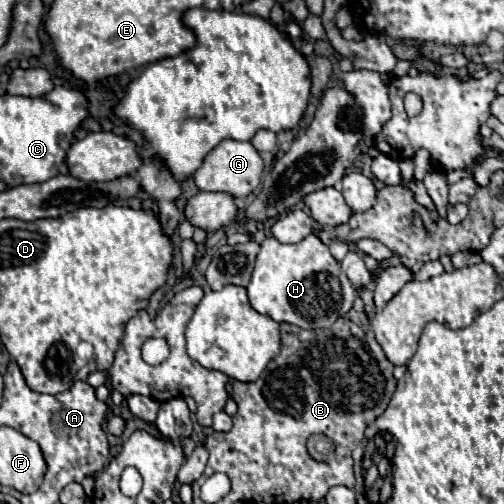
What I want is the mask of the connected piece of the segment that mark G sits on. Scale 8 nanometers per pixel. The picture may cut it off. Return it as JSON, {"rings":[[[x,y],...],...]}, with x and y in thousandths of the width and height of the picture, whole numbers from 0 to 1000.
{"rings":[[[442,278],[431,294],[423,294],[399,333],[383,345],[387,369],[403,381],[450,381],[462,393],[494,389],[518,361],[522,345],[522,317],[514,302],[498,290],[498,282],[470,282],[470,278]]]}

